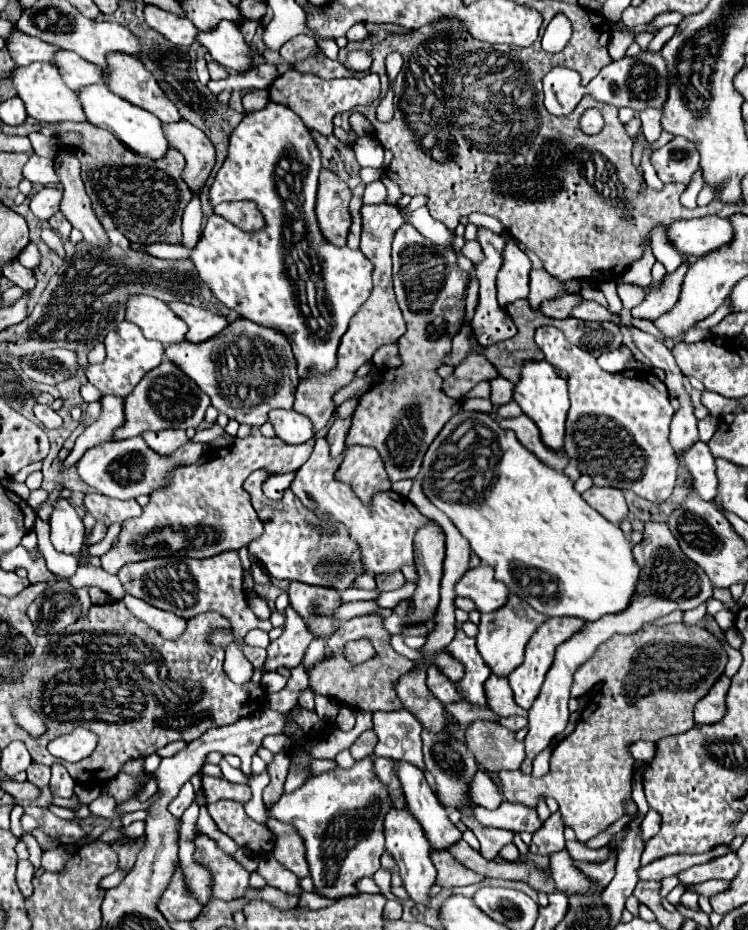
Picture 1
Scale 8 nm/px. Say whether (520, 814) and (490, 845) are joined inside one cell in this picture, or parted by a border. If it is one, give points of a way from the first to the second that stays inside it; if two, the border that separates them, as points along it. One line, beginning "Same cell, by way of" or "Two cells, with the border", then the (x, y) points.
Two cells, with the border (473, 808), (474, 820), (479, 821), (479, 823), (482, 823), (487, 827), (511, 830), (514, 831), (516, 834)

